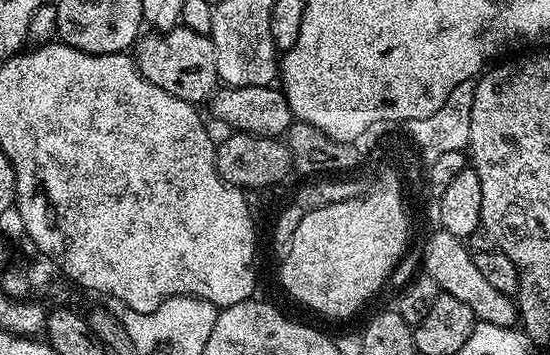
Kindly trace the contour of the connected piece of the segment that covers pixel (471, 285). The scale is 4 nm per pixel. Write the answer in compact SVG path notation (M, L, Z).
M438 228L426 242L426 266L425 273L436 280L439 291L443 294L456 296L463 304L472 308L475 319L479 323L487 322L497 326L514 326L519 321L520 313L515 299L509 294L500 292L484 280L480 268L476 268L474 254L467 247L467 243L460 238L454 238L452 232Z

